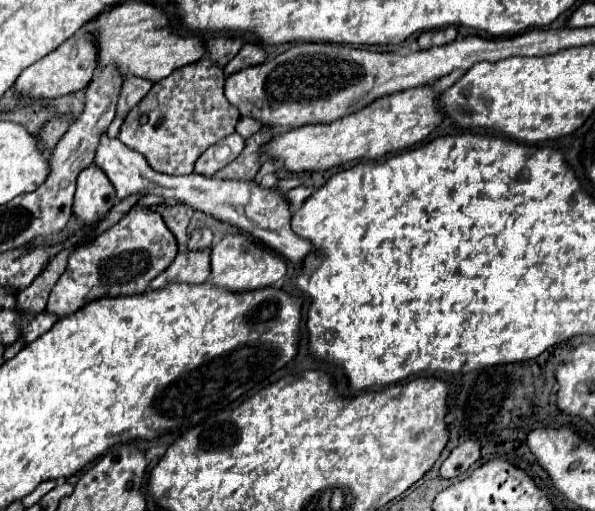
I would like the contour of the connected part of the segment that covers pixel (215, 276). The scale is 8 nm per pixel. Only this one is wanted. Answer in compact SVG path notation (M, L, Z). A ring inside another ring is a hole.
M226 235L222 241L218 241L212 247L210 253L210 283L218 289L226 289L230 293L244 293L244 291L256 291L274 285L278 279L286 275L284 261L268 253L270 249L250 241L248 235Z

